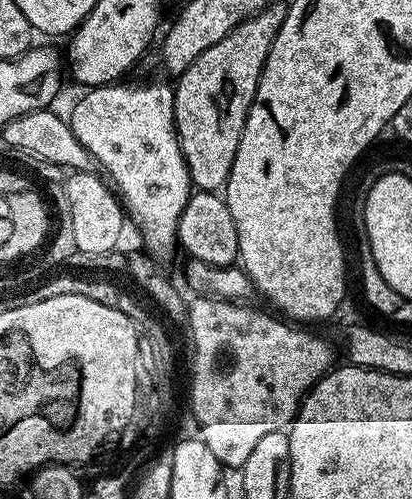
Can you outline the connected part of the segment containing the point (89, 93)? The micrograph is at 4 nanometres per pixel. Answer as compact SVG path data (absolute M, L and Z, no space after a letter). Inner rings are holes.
M129 82L106 83L103 87L86 90L85 96L74 105L73 112L67 115L67 122L79 144L83 145L96 166L107 176L120 198L128 222L137 226L141 243L149 250L146 251L148 258L162 261L171 258L173 250L178 250L179 217L183 217L183 209L195 188L177 140L177 126L173 120L173 87L165 83Z

